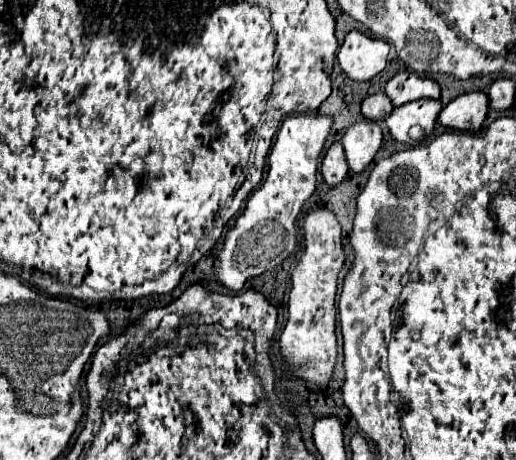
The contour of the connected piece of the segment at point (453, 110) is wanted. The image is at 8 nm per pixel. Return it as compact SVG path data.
M468 92L444 106L442 114L438 116L438 122L464 132L480 132L488 116L488 106L490 100L484 92Z

